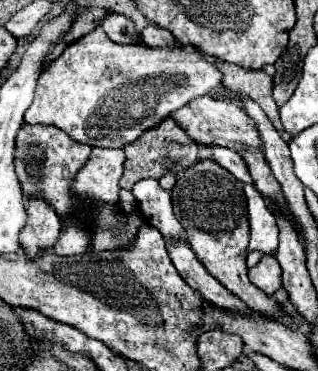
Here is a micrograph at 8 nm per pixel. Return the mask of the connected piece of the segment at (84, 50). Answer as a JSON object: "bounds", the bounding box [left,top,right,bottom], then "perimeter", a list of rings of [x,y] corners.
{"bounds":[24,28,222,148],"perimeter":[[[102,28],[92,30],[84,38],[68,44],[64,52],[40,74],[36,96],[32,106],[26,110],[24,122],[28,124],[52,124],[64,130],[72,140],[98,146],[98,148],[122,148],[128,142],[134,142],[144,130],[160,124],[170,116],[172,110],[182,108],[192,98],[202,94],[212,94],[222,82],[218,66],[212,56],[202,54],[202,50],[192,46],[166,46],[150,48],[144,44],[116,44],[104,34]]]}

